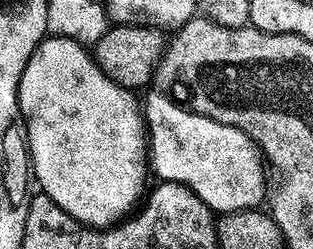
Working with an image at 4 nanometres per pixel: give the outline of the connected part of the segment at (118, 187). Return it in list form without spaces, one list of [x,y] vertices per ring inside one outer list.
[[[46,36],[45,40],[39,43],[39,47],[35,47],[31,59],[27,59],[27,67],[23,67],[23,75],[19,79],[19,87],[17,88],[17,98],[19,99],[21,116],[25,118],[25,134],[29,137],[29,160],[32,176],[35,178],[36,184],[37,181],[41,184],[39,186],[40,192],[47,194],[55,203],[59,203],[59,207],[63,207],[63,211],[67,211],[67,215],[71,215],[86,227],[104,231],[126,220],[138,208],[139,202],[146,192],[145,169],[147,173],[150,168],[147,130],[142,106],[133,97],[136,96],[130,90],[119,87],[111,79],[107,79],[107,75],[103,75],[94,54],[86,46],[66,37]]]

